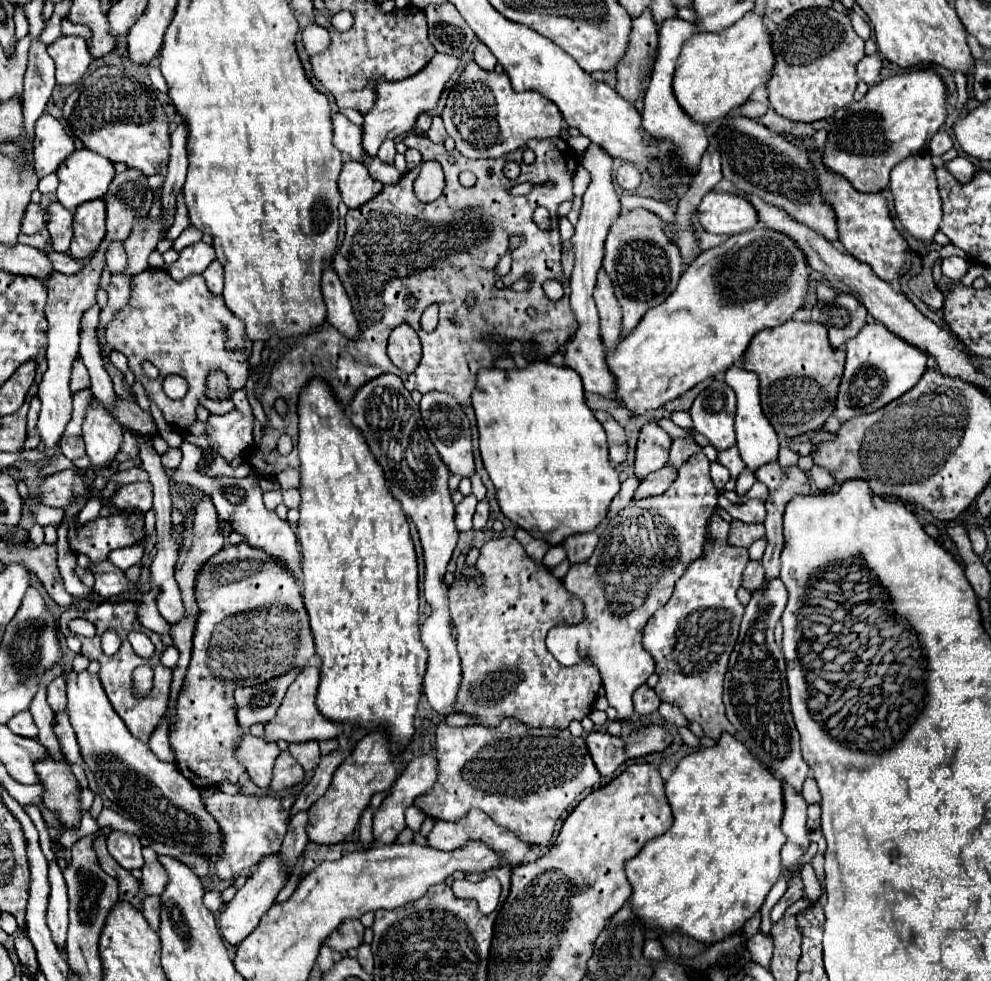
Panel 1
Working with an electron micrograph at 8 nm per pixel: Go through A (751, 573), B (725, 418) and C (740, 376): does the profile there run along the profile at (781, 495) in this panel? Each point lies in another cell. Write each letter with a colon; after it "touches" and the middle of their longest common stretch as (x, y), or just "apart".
A: touches (763, 569)
B: apart
C: touches (765, 464)

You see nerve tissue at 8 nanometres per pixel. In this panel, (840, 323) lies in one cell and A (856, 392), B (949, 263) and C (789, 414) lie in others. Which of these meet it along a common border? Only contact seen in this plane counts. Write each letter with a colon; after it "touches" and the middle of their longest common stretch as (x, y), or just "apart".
A: touches (854, 336)
B: apart
C: touches (827, 335)

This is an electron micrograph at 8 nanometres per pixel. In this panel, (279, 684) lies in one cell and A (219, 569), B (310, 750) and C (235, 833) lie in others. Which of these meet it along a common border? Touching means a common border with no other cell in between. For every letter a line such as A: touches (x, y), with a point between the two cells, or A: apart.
A: touches (253, 685)
B: apart
C: apart

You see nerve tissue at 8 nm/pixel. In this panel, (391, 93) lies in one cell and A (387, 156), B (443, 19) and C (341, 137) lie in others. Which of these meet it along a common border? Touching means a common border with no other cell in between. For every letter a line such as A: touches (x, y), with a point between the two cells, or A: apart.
A: touches (382, 144)
B: touches (448, 54)
C: touches (361, 144)

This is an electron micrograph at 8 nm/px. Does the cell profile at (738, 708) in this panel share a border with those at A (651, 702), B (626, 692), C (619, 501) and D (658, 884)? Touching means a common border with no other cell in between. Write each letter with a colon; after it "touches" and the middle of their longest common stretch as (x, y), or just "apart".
A: apart
B: apart
C: apart
D: touches (758, 758)

